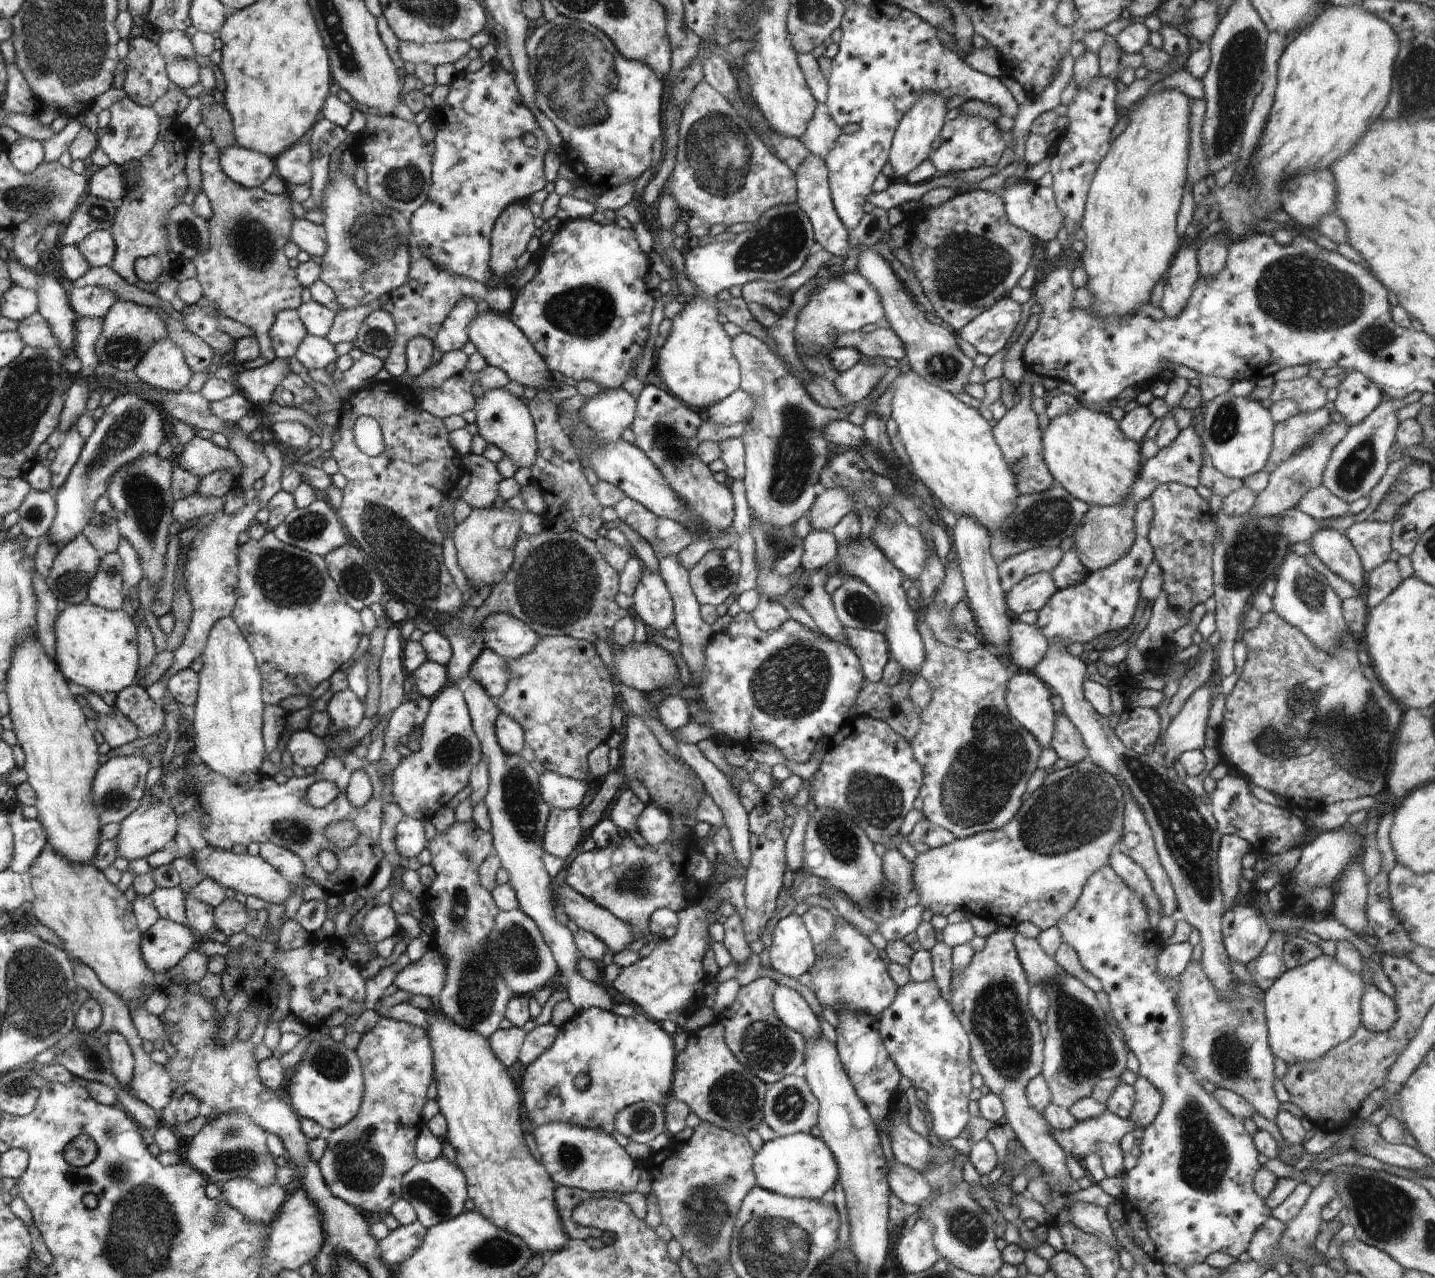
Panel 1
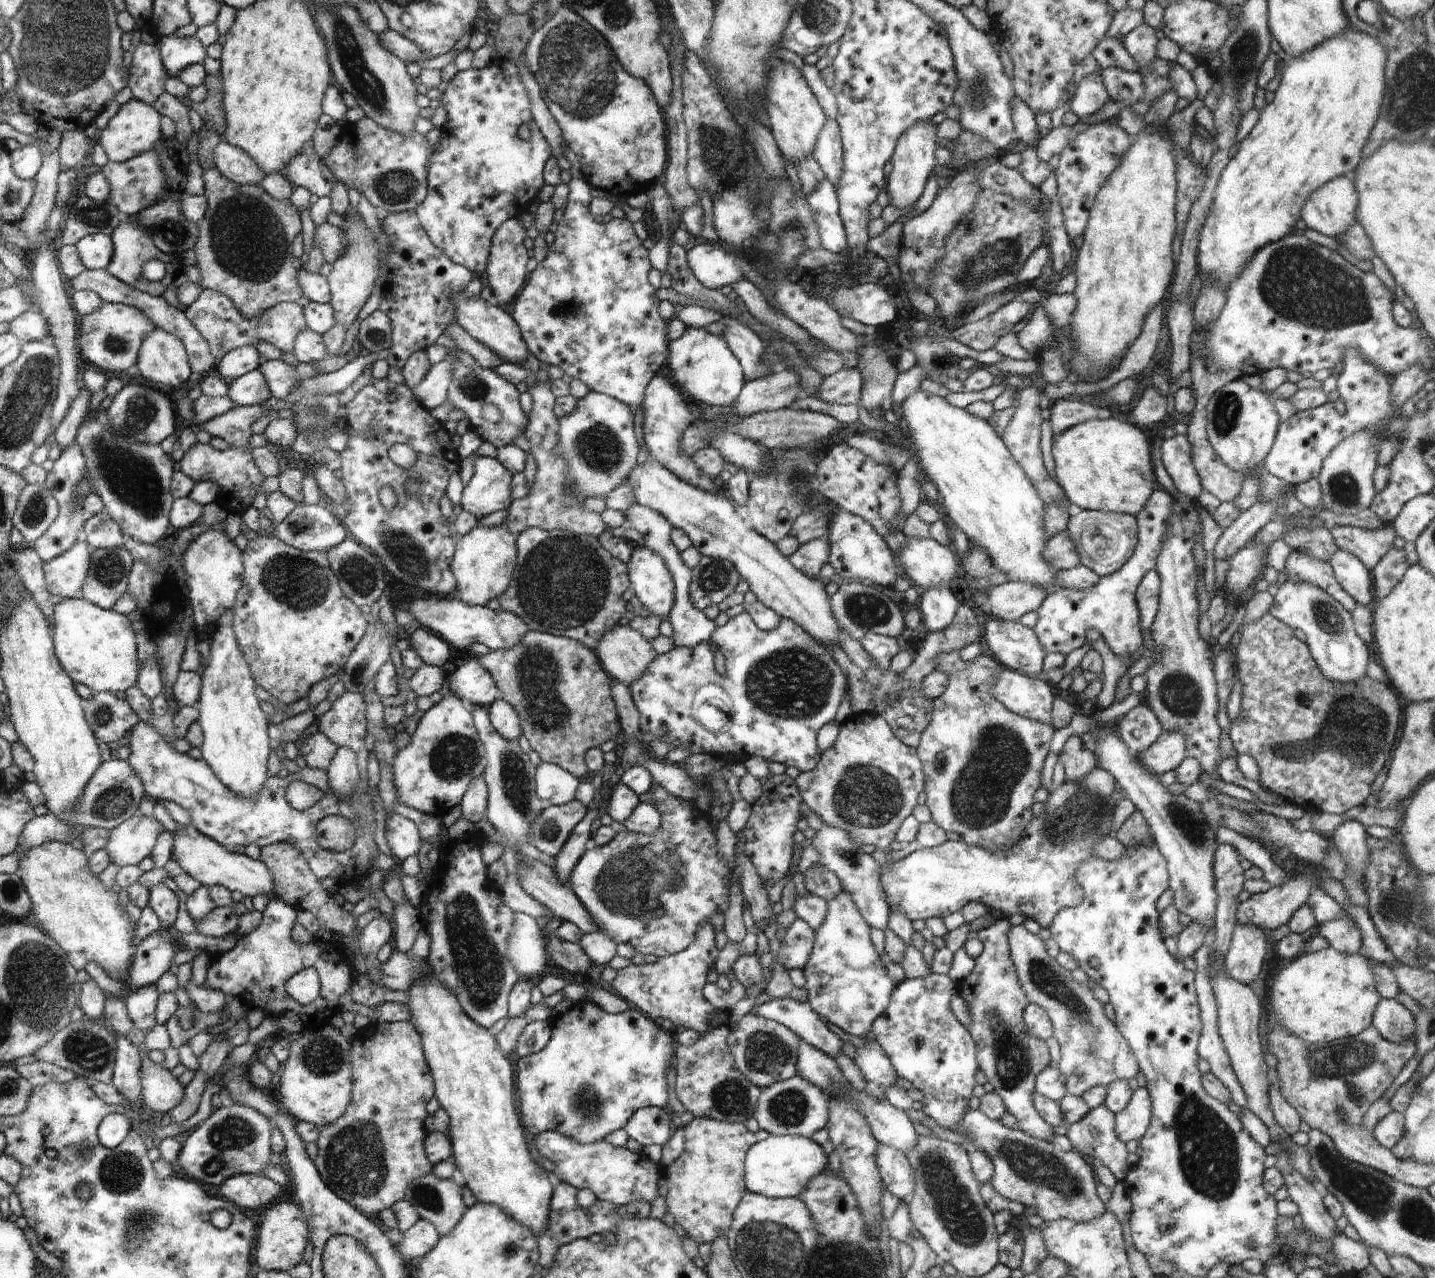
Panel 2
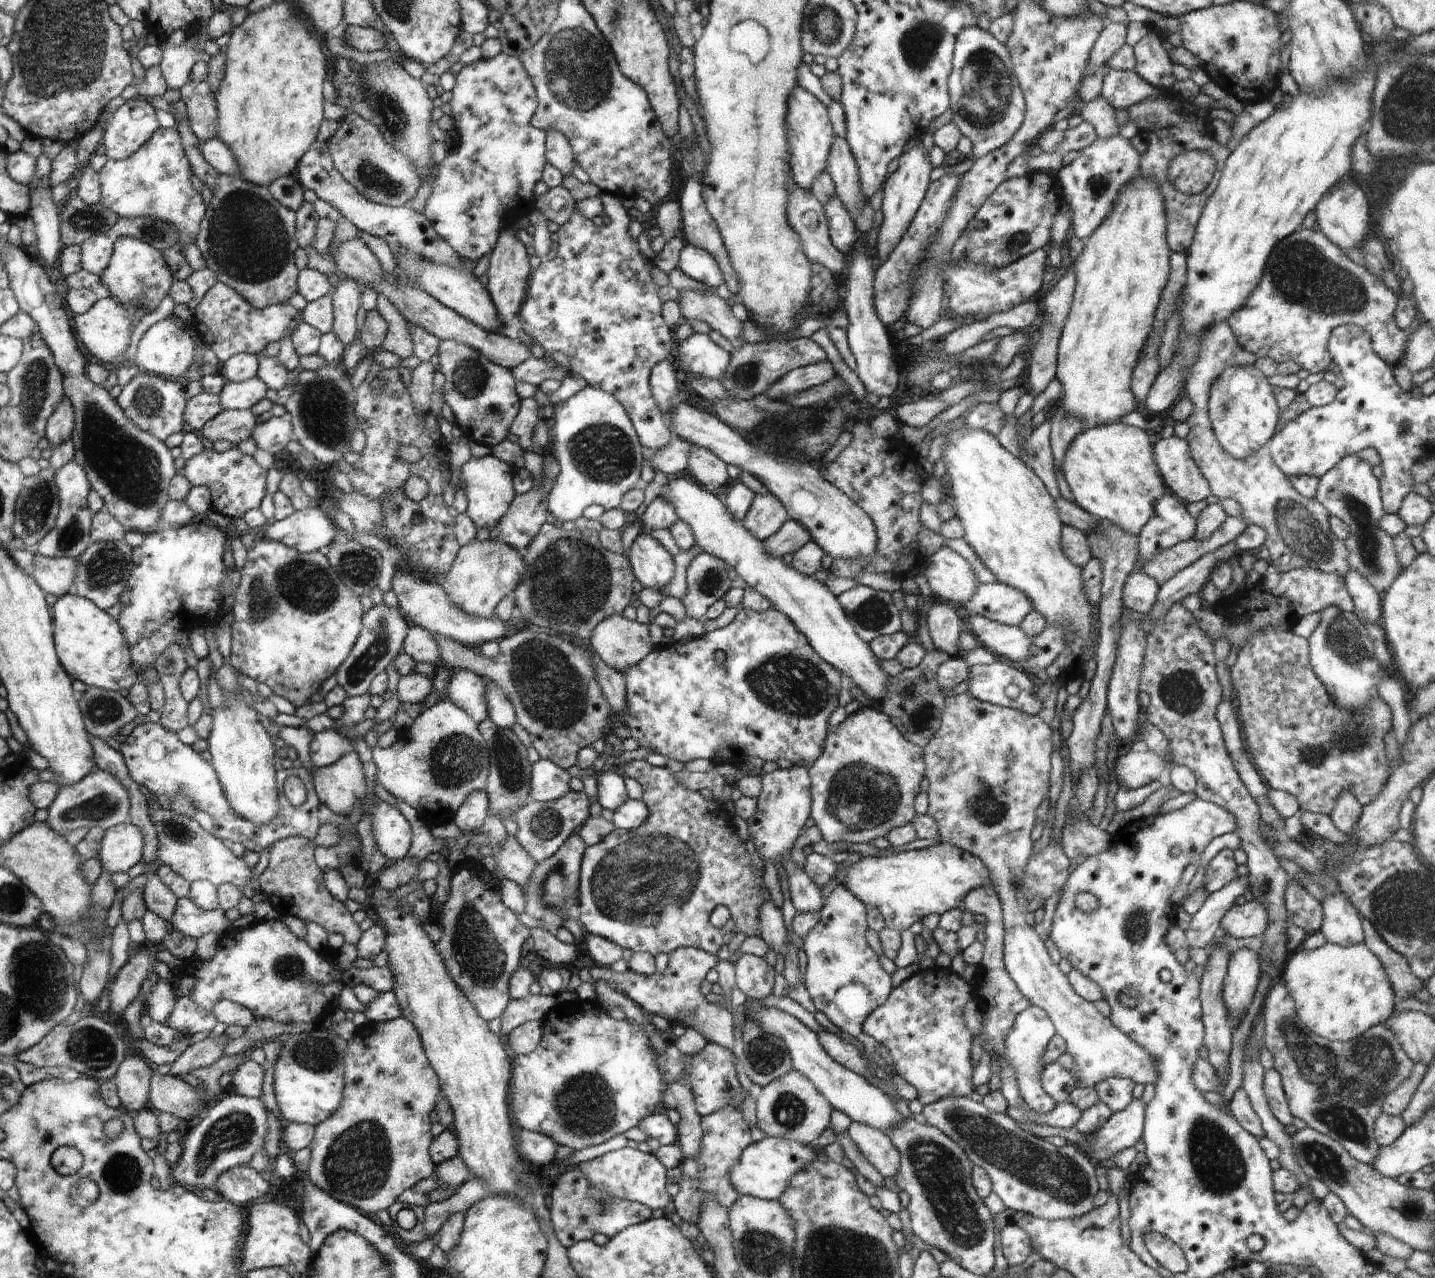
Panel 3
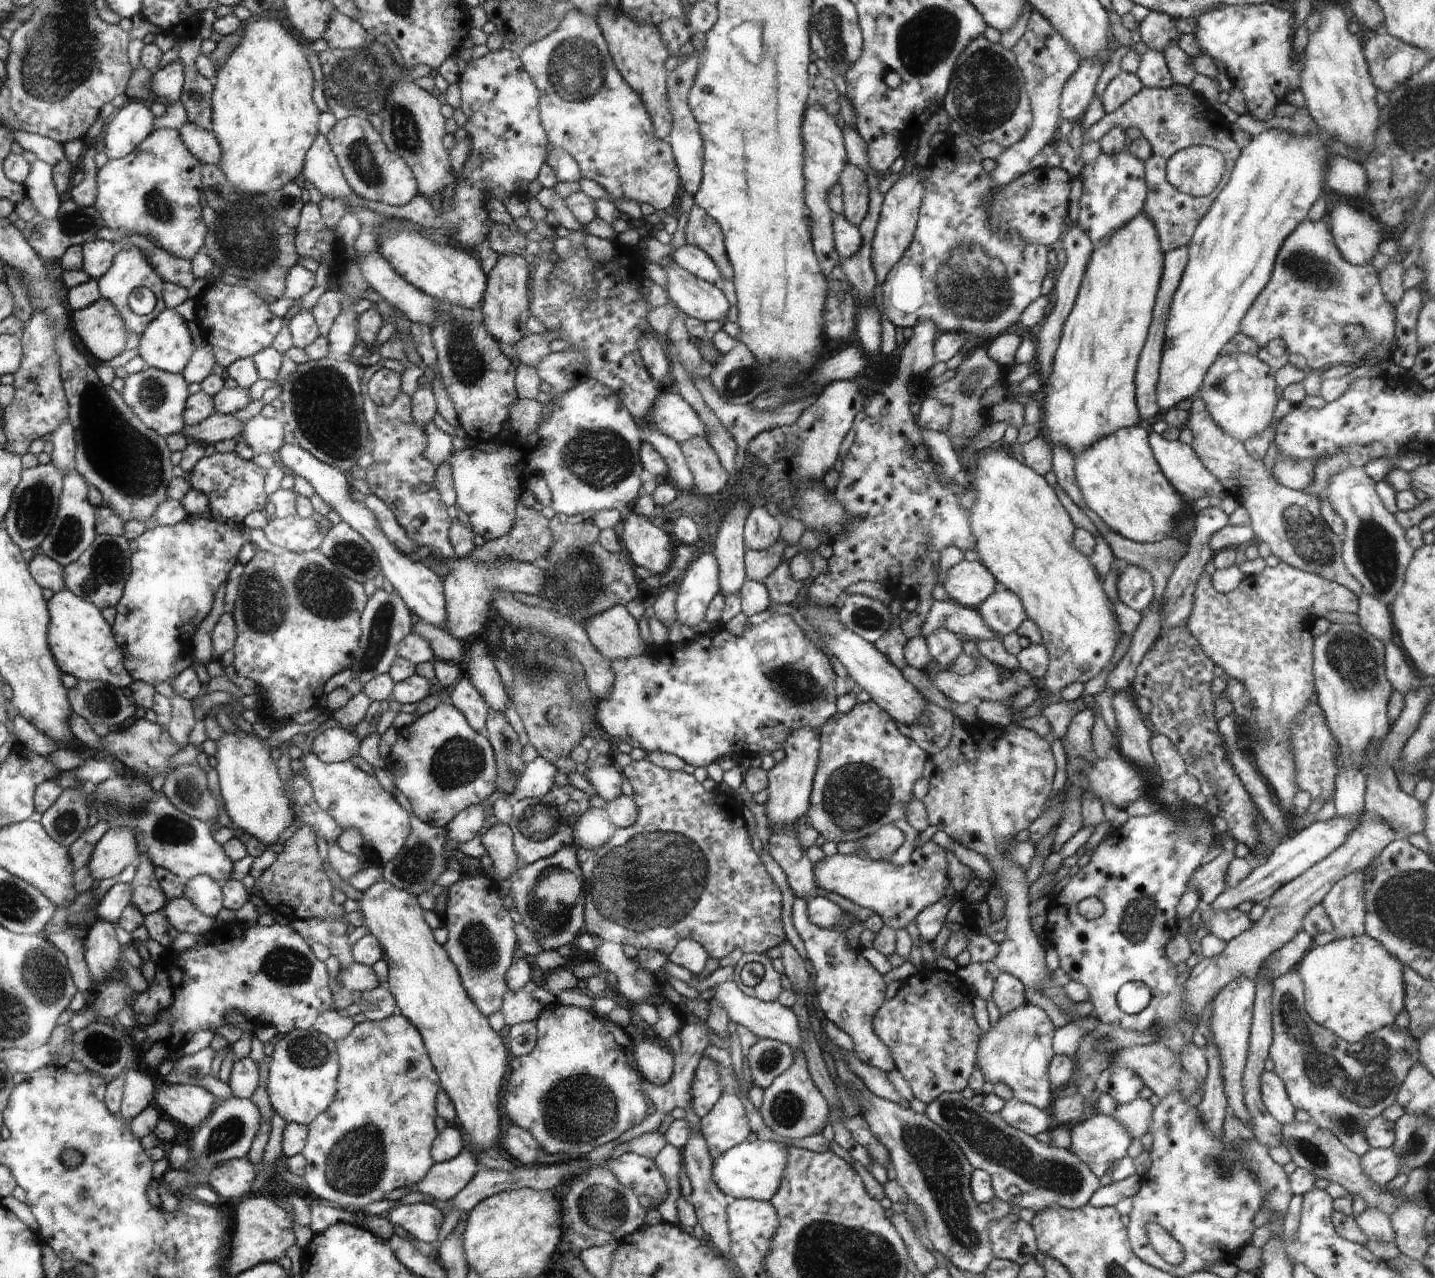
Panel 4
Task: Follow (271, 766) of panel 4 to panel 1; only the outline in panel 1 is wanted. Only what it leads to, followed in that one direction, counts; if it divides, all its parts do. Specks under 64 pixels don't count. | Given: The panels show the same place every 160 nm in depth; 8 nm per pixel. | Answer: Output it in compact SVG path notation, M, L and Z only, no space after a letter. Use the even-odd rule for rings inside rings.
M225 617L212 628L211 637L207 640L207 647L204 648L204 655L200 656L201 669L198 673L199 688L197 700L194 704L194 720L192 734L194 749L192 753L201 758L202 763L210 766L211 770L223 773L237 781L256 778L260 772L260 764L266 758L264 754L264 742L262 742L262 712L264 702L260 698L260 670L250 650L246 638L236 626L231 617Z

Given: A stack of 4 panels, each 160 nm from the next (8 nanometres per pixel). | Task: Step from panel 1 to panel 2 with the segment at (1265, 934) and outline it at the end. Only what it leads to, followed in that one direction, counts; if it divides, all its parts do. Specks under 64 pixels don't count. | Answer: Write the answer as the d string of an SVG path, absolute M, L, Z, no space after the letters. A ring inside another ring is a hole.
M1236 923L1230 948L1223 965L1227 975L1236 982L1249 985L1264 974L1268 942L1261 928Z

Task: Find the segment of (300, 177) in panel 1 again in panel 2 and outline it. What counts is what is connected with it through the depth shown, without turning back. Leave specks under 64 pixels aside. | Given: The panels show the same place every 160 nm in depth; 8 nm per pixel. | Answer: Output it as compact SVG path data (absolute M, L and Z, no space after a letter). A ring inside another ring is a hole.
M308 145L304 152L296 156L284 174L294 186L304 187L310 194L319 197L330 196L332 187L338 181L320 155L314 151L313 145Z

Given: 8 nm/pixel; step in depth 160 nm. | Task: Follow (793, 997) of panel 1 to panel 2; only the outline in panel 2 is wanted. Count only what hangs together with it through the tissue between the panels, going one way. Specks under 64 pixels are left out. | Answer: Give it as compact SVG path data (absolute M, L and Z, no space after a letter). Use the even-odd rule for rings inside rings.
M777 998L762 1005L755 1005L753 1012L783 1024L798 1038L812 1043L828 1056L835 1057L842 1052L843 1040L830 1031L808 1002L799 1003L794 999Z

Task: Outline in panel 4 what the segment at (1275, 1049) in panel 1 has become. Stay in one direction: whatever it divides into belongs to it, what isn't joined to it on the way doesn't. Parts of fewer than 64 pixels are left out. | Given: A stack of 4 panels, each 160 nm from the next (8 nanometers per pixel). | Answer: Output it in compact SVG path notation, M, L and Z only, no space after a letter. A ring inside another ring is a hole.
M1366 934L1336 938L1323 946L1312 946L1296 966L1305 990L1305 1007L1310 1018L1332 1030L1335 1035L1356 1044L1375 1030L1394 1023L1396 1016L1405 1008L1404 964Z

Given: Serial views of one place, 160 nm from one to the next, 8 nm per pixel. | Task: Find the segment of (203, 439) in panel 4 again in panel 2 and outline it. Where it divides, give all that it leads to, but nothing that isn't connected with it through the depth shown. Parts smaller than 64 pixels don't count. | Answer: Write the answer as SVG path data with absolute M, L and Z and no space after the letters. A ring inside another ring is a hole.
M235 405L228 412L202 423L199 428L212 437L224 439L230 447L246 449L250 447L250 426L267 412L262 405Z

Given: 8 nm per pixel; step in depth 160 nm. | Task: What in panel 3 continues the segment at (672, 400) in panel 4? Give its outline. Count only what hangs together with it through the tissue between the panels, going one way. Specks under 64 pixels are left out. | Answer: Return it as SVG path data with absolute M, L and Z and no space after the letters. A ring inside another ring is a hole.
M676 404L669 417L678 438L690 445L698 445L719 456L727 465L738 466L749 472L768 488L785 507L787 518L807 528L811 539L833 559L859 559L871 557L876 548L876 531L872 519L851 498L828 482L820 470L809 463L786 462L780 455L768 454L752 447L738 431L734 431L716 416L690 405Z

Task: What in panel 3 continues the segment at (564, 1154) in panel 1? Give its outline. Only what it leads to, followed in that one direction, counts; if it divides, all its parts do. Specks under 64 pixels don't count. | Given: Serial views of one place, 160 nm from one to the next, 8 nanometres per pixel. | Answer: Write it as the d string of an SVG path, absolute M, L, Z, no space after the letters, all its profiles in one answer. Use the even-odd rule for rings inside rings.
M520 1128L519 1151L526 1162L534 1166L546 1166L555 1161L554 1154L558 1145L549 1136L536 1131ZM627 1146L580 1163L578 1168L596 1188L608 1191L618 1198L646 1205L651 1211L664 1209L664 1206L668 1204L666 1168L662 1162L658 1162L654 1154Z

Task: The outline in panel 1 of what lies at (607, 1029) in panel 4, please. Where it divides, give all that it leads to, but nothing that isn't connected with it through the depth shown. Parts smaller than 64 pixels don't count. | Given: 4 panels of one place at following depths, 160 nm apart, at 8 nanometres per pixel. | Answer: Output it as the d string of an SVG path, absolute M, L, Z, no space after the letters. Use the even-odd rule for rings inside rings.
M594 1007L578 1011L572 1020L560 1028L560 1034L552 1047L526 1068L520 1082L521 1091L524 1092L524 1108L528 1111L529 1120L536 1126L568 1122L580 1124L580 1128L584 1126L600 1128L602 1132L614 1132L616 1116L633 1103L649 1101L662 1108L666 1105L666 1094L670 1088L674 1088L674 1058L677 1057L670 1036L642 1012L636 1012L632 1018L624 1018ZM579 1074L588 1076L590 1080L584 1090L578 1090L574 1082Z

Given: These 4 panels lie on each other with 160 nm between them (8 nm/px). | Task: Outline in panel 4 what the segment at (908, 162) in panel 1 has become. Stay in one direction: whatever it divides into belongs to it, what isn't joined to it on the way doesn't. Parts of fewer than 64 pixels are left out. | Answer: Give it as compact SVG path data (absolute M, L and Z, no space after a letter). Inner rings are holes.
M916 168L909 176L900 173L900 179L885 194L871 250L872 266L877 283L880 285L886 280L890 269L900 260L914 238L924 187L923 180Z

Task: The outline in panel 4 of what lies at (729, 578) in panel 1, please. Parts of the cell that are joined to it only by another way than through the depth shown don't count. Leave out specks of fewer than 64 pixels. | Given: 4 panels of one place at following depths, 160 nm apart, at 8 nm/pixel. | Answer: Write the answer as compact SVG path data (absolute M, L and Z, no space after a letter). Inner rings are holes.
M701 554L692 560L677 588L677 620L696 626L706 619L707 608L721 591L719 565L713 554Z

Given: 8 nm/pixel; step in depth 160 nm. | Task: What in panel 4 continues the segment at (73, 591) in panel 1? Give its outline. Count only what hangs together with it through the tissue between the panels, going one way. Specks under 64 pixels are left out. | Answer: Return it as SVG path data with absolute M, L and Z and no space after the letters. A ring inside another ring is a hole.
M37 551L29 565L32 576L41 588L52 590L54 593L65 588L65 570L59 561L52 560L52 557Z

